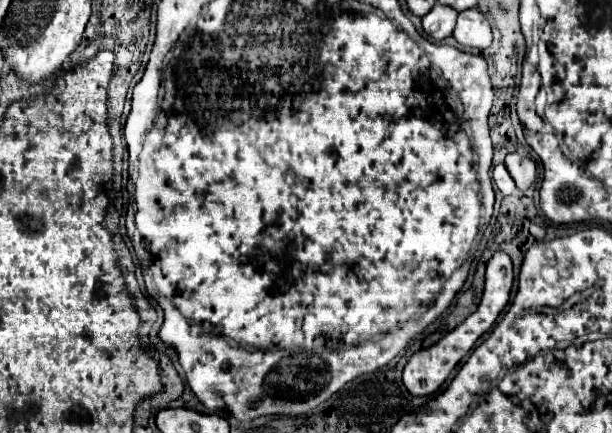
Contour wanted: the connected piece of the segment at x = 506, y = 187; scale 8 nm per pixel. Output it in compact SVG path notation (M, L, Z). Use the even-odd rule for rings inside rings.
M498 165L496 169L494 169L494 183L496 183L496 187L502 191L502 195L512 195L512 191L516 189L516 183L514 183L514 179L510 177L510 173L506 171L506 167L504 165Z

